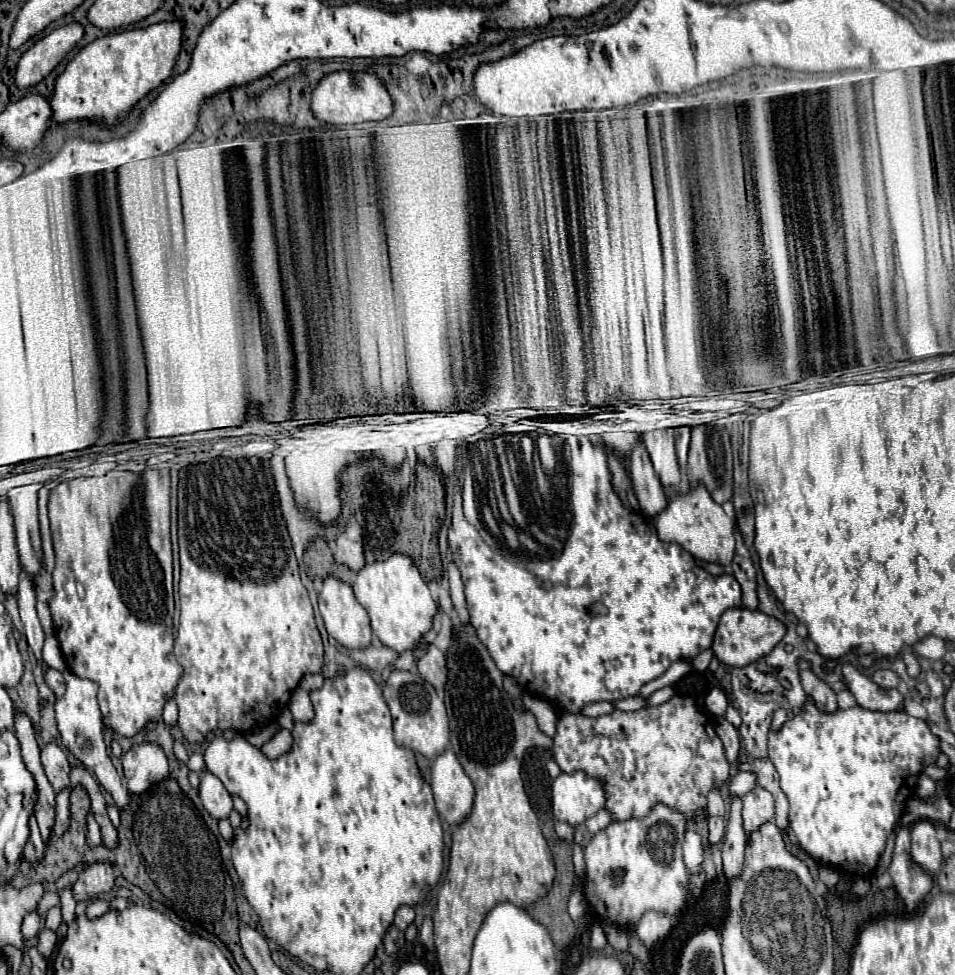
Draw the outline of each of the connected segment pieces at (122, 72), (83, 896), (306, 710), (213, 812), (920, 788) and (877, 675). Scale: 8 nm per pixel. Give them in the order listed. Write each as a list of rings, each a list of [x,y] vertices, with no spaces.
[[[158,22],[146,28],[134,28],[128,32],[102,36],[88,46],[84,46],[66,66],[66,70],[56,80],[56,92],[50,102],[52,118],[56,122],[64,120],[104,120],[108,126],[116,120],[124,118],[128,110],[144,98],[150,90],[158,88],[166,78],[170,78],[172,68],[178,58],[178,50],[182,46],[182,22]]]
[[[94,862],[80,872],[78,880],[72,884],[72,894],[74,900],[80,902],[94,898],[98,894],[106,894],[112,890],[112,886],[114,886],[114,870],[110,862]]]
[[[296,688],[293,695],[293,710],[297,710],[299,717],[303,720],[311,720],[314,718],[314,710],[309,697],[309,693],[301,688]]]
[[[208,770],[202,774],[199,785],[199,796],[204,804],[204,808],[208,810],[208,814],[214,820],[222,820],[228,818],[228,814],[232,812],[232,796],[230,792],[222,786],[220,778],[216,778],[214,774],[210,774]]]
[[[920,774],[918,786],[916,786],[916,796],[920,796],[920,798],[930,798],[930,796],[934,794],[934,788],[936,788],[934,780],[932,780],[930,776],[926,776],[926,774]]]
[[[878,670],[878,672],[874,672],[872,680],[882,688],[896,688],[898,686],[896,684],[896,674],[892,670]]]

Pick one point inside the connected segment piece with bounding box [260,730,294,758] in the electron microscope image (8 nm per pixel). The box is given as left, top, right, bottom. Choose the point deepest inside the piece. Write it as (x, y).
(281, 742)

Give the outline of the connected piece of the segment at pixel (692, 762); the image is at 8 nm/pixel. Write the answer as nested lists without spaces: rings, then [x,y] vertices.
[[[674,696],[670,698],[668,702],[660,704],[660,706],[652,706],[652,708],[642,708],[642,710],[636,710],[636,712],[622,712],[622,710],[614,710],[606,716],[600,716],[600,718],[588,718],[588,716],[582,716],[582,714],[570,714],[570,712],[564,712],[558,720],[558,732],[554,736],[554,746],[552,746],[552,752],[554,752],[554,760],[558,762],[558,766],[562,768],[562,772],[566,774],[572,774],[574,770],[586,770],[586,774],[594,774],[594,778],[602,778],[602,786],[606,786],[606,810],[612,814],[612,820],[630,820],[630,818],[642,818],[646,816],[656,804],[664,804],[664,806],[670,806],[672,810],[684,814],[686,820],[698,820],[704,812],[706,812],[706,796],[712,788],[720,788],[728,776],[730,776],[730,764],[726,760],[726,754],[724,754],[724,746],[722,746],[722,740],[718,738],[716,730],[714,730],[714,718],[706,712],[700,712],[698,704],[692,700],[692,698],[686,698],[686,696]]]

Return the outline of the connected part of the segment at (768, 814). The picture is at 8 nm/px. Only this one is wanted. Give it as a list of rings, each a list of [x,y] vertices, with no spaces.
[[[756,786],[742,800],[744,800],[742,818],[744,818],[746,836],[750,836],[754,830],[758,830],[758,826],[774,820],[774,798],[764,788]]]

